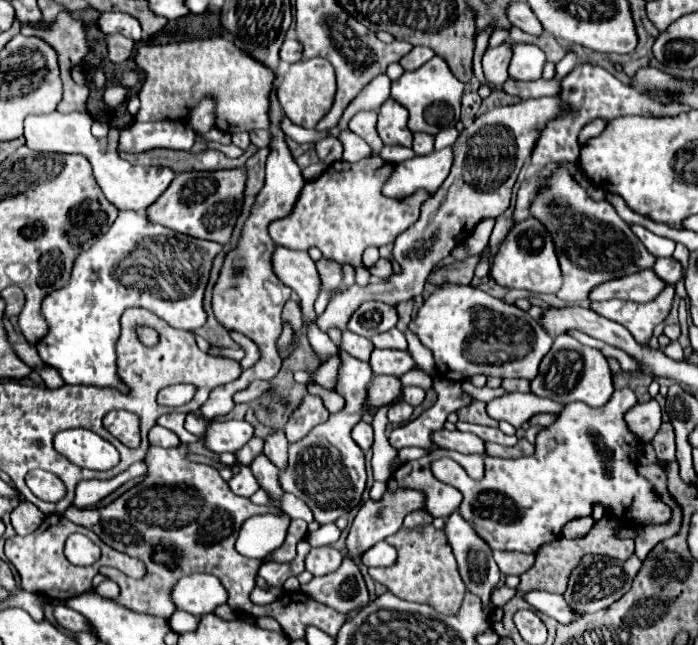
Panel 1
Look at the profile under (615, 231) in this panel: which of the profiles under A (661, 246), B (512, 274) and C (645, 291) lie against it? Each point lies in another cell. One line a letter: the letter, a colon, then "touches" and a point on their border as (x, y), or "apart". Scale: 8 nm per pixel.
A: touches (641, 242)
B: touches (554, 249)
C: touches (616, 278)

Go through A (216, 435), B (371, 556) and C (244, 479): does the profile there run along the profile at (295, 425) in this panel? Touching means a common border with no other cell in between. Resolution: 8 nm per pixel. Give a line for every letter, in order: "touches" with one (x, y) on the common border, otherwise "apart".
A: apart
B: apart
C: apart

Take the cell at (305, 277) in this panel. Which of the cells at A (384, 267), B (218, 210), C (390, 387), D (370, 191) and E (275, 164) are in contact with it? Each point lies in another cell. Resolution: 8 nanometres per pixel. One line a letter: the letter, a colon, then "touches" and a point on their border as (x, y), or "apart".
A: apart
B: apart
C: apart
D: touches (291, 248)
E: touches (275, 273)

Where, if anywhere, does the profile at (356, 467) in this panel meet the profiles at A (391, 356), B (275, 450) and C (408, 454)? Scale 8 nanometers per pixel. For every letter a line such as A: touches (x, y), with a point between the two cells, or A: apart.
A: touches (371, 368)
B: touches (287, 458)
C: apart

